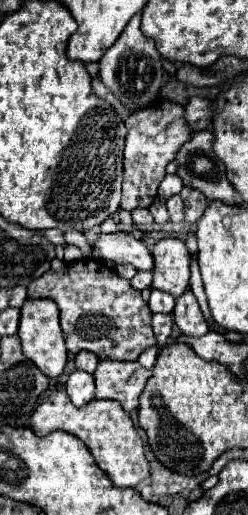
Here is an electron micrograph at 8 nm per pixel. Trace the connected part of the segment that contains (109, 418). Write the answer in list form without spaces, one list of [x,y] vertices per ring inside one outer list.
[[[53,391],[43,403],[35,407],[29,427],[41,437],[47,435],[47,431],[65,431],[81,439],[91,451],[99,469],[113,481],[115,487],[135,487],[139,481],[149,477],[149,463],[143,453],[143,443],[129,415],[117,401],[93,399],[83,407],[75,407],[65,391]]]

